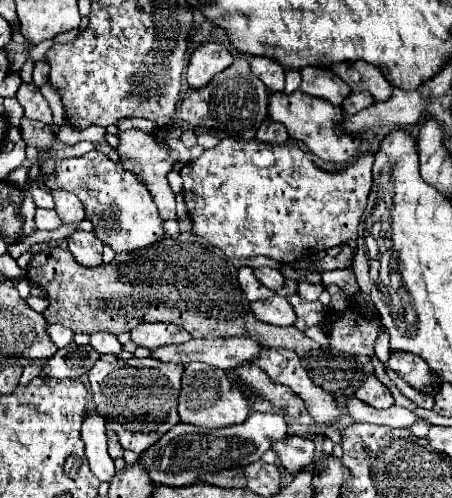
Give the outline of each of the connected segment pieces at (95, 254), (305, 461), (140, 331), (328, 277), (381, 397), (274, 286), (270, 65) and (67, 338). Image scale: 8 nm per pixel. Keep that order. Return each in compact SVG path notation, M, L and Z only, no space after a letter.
M74 231L68 237L68 249L74 259L84 267L100 267L102 265L102 243L94 233Z
M296 435L284 439L284 443L274 443L272 449L278 453L282 467L290 475L296 475L306 467L310 467L316 457L316 445L310 439L302 439Z
M140 323L130 331L130 339L138 347L146 347L154 351L162 345L188 341L188 331L184 331L174 323Z
M336 269L336 271L324 271L322 273L322 285L338 285L344 293L348 295L354 295L358 291L358 285L356 285L356 277L352 275L350 269Z
M368 375L368 379L364 381L364 385L358 389L356 397L364 403L368 403L370 407L376 407L376 409L388 409L394 405L394 399L388 391L388 387L384 387L376 375Z
M260 267L260 269L254 269L254 275L256 275L256 279L258 279L264 287L268 287L268 289L272 289L272 291L278 291L278 289L284 287L284 277L282 277L282 273L280 273L278 269Z
M250 59L252 73L268 87L268 93L284 89L284 69L272 59Z
M48 325L48 327L46 327L46 333L48 333L48 337L56 343L58 349L70 345L70 343L72 343L72 337L74 337L72 331L68 331L66 327L60 327L60 325Z

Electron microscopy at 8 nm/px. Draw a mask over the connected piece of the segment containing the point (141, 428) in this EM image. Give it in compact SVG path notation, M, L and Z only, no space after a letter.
M130 357L126 361L120 359L112 363L98 359L96 365L88 371L96 411L118 433L120 445L124 449L142 455L180 421L176 407L178 407L182 373L184 365L160 363L150 357L146 359Z

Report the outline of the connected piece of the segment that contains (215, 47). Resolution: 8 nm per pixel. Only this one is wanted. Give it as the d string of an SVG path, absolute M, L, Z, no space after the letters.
M204 43L196 47L190 55L188 71L186 71L186 81L190 89L202 89L210 83L210 79L230 67L234 61L232 53L228 47L218 45L218 43Z

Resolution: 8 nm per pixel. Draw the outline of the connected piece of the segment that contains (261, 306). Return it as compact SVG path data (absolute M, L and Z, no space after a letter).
M274 295L272 299L250 303L250 307L254 317L262 323L270 323L278 327L290 327L296 323L296 313L282 295Z

